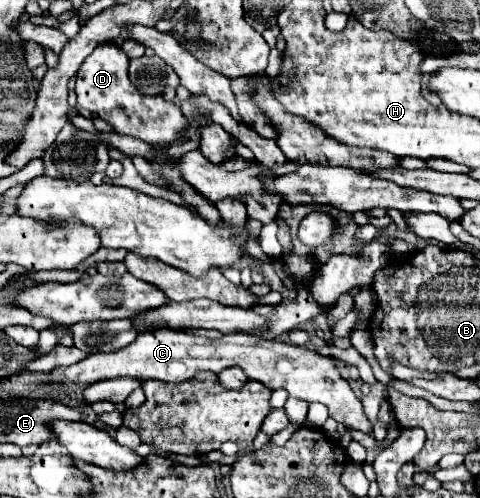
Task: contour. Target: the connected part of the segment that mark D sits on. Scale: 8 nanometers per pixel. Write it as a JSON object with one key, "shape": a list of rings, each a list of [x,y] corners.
{"shape":[[[100,44],[94,52],[82,62],[76,76],[76,94],[78,104],[88,112],[98,112],[102,120],[106,120],[118,134],[136,136],[148,144],[154,142],[170,142],[178,136],[180,130],[186,128],[186,118],[180,112],[180,106],[174,102],[166,102],[162,94],[144,96],[128,76],[130,58],[122,48],[112,44]]]}

